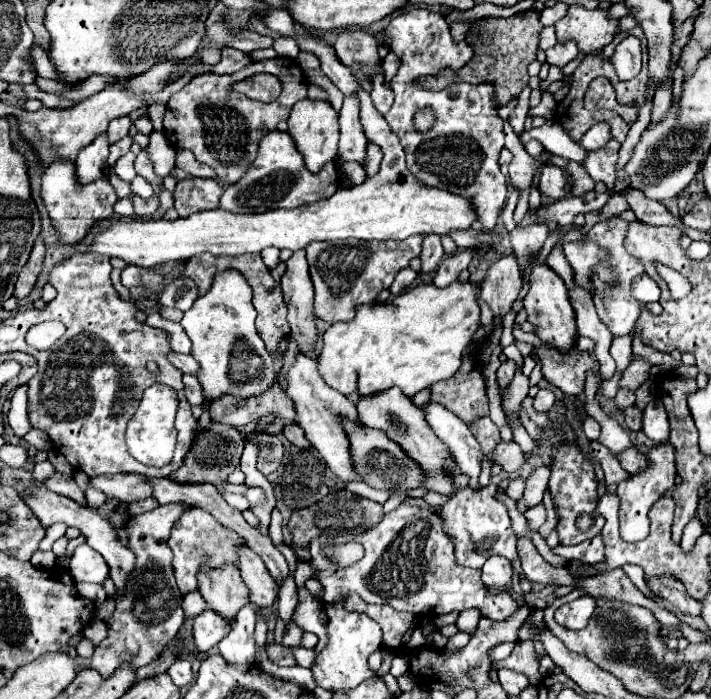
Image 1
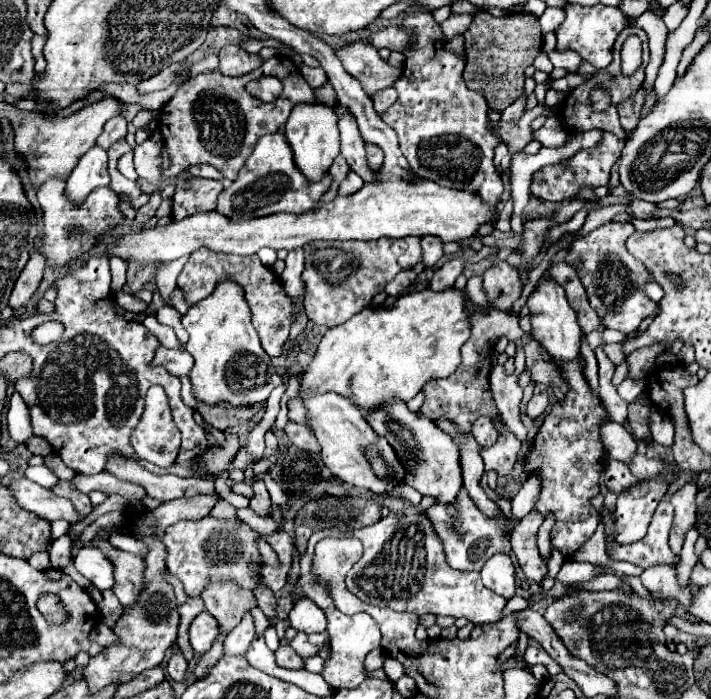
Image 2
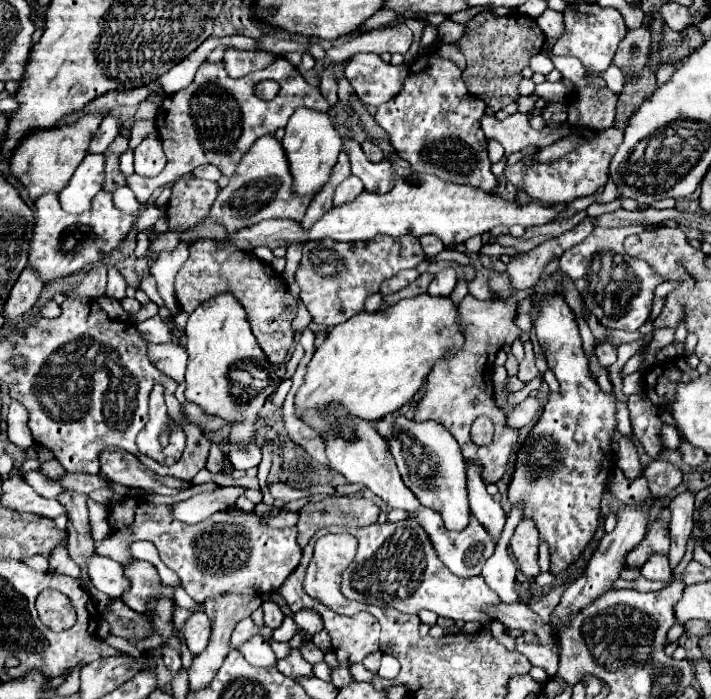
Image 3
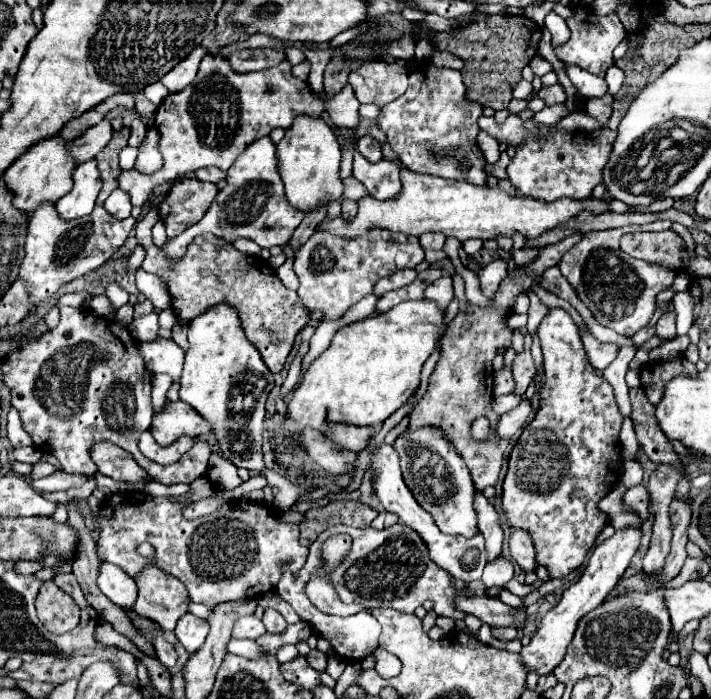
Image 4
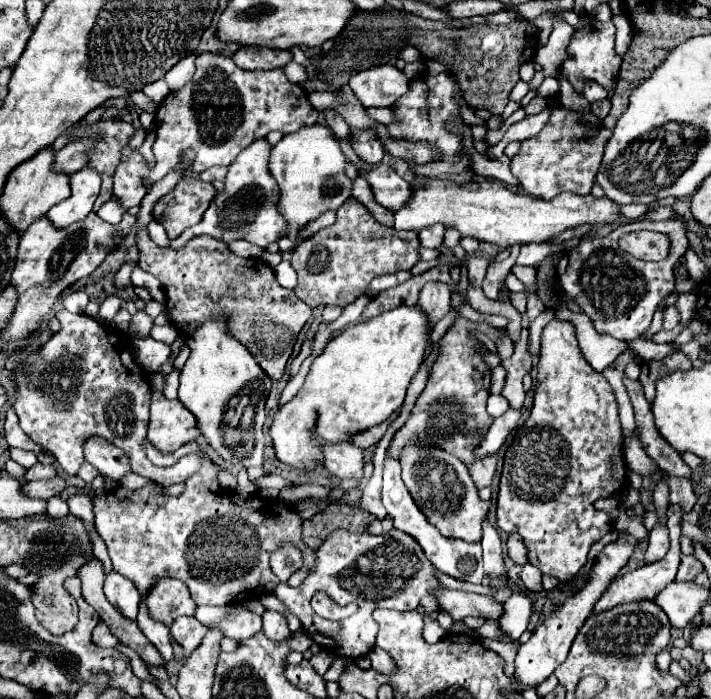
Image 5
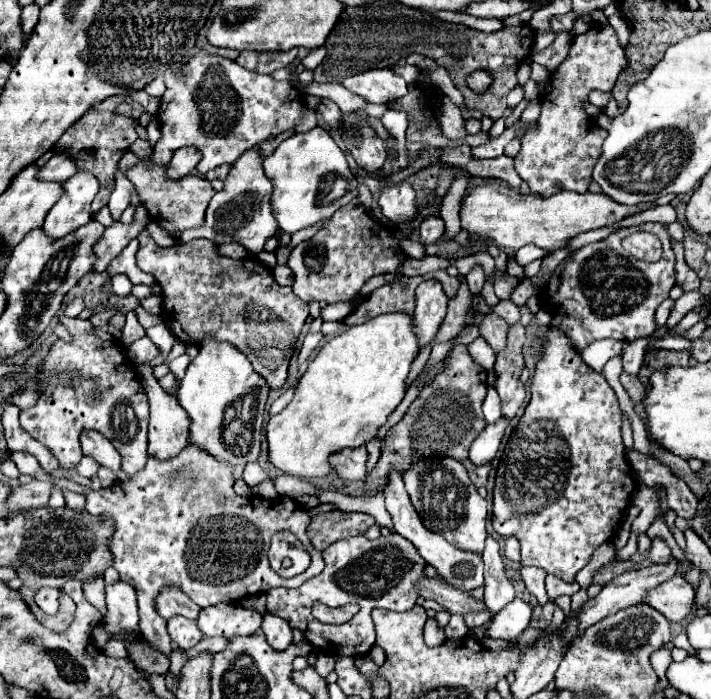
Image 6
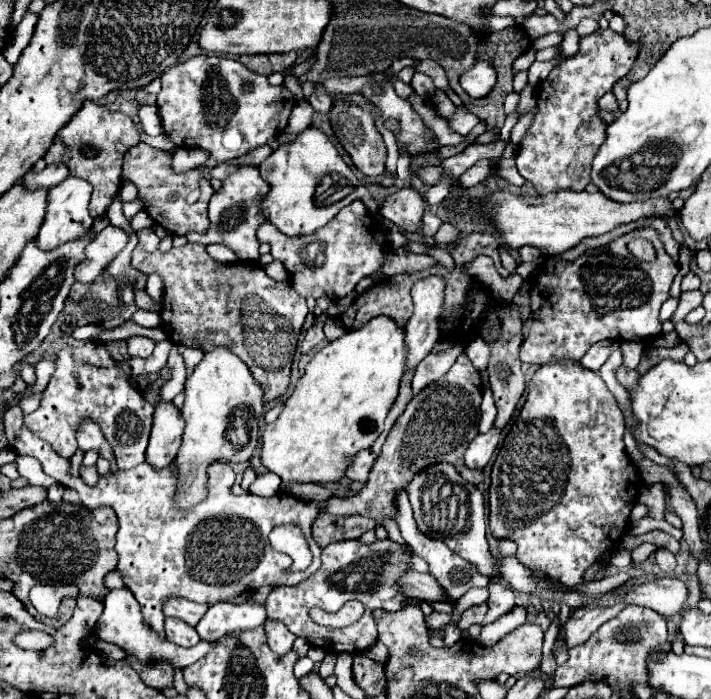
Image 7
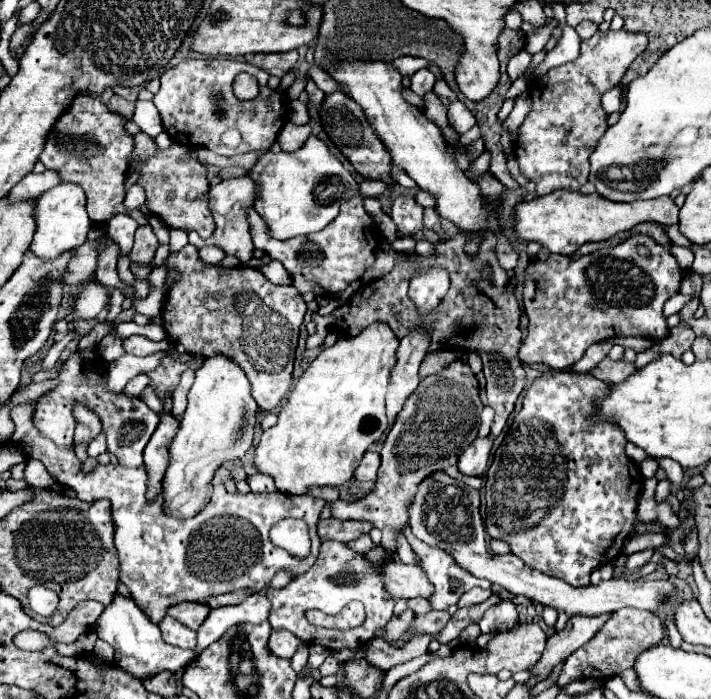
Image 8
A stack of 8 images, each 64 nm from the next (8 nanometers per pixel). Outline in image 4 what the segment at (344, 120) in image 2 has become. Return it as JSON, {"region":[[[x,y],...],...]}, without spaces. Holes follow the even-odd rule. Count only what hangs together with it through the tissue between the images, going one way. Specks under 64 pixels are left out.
{"region":[[[354,150],[354,178],[358,178],[368,188],[368,194],[376,200],[394,200],[402,190],[398,164],[392,162],[392,168],[386,166],[386,160],[372,164],[364,160],[358,150]]]}

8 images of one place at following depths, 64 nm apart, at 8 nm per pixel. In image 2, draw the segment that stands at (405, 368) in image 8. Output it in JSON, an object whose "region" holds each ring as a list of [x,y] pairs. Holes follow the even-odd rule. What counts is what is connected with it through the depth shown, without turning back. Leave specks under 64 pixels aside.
{"region":[[[452,258],[440,270],[434,272],[434,276],[430,280],[430,288],[434,292],[442,292],[446,288],[452,288],[460,274],[462,274],[462,260],[460,258]]]}

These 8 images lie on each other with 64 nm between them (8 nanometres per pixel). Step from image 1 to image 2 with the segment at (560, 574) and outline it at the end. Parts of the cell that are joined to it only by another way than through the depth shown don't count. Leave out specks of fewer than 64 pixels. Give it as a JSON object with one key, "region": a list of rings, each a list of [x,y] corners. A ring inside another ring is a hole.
{"region":[[[528,512],[514,528],[510,544],[512,544],[512,552],[518,558],[518,564],[524,572],[524,576],[528,580],[534,582],[542,582],[544,574],[548,572],[546,564],[542,562],[540,554],[538,554],[538,546],[536,546],[536,536],[538,536],[538,528],[544,522],[544,518],[538,512]]]}

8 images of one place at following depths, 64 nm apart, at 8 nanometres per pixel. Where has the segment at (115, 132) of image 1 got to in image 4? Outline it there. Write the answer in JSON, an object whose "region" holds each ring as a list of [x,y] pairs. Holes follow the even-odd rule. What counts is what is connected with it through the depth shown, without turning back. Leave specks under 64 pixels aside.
{"region":[[[104,118],[100,124],[88,128],[80,138],[76,138],[68,146],[68,152],[76,160],[76,166],[78,166],[78,164],[84,164],[86,160],[92,160],[96,152],[100,152],[100,148],[108,144],[110,138],[112,138],[112,124],[110,120]]]}

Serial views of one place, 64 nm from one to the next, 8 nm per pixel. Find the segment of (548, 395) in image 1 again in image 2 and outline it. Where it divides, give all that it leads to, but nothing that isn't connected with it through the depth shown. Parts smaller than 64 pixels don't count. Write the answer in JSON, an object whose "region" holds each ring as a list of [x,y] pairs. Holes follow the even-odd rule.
{"region":[[[534,394],[534,396],[530,398],[530,402],[526,404],[526,410],[524,410],[524,412],[526,412],[528,418],[536,420],[536,418],[540,418],[540,416],[546,412],[548,404],[550,404],[548,394]]]}

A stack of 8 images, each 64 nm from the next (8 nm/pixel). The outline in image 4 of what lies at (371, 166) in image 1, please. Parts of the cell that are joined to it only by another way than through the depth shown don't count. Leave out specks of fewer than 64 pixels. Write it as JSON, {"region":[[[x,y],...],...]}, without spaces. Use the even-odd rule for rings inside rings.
{"region":[[[360,136],[356,142],[356,148],[368,162],[378,162],[382,158],[382,146],[372,136]]]}

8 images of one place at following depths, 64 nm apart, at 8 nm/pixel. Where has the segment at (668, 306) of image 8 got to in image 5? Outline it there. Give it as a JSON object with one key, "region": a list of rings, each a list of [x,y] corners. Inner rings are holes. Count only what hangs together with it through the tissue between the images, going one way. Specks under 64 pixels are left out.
{"region":[[[658,307],[655,316],[653,317],[652,323],[650,325],[650,328],[641,336],[642,339],[647,339],[649,337],[652,337],[654,334],[658,333],[663,326],[663,314],[665,312],[665,308]]]}

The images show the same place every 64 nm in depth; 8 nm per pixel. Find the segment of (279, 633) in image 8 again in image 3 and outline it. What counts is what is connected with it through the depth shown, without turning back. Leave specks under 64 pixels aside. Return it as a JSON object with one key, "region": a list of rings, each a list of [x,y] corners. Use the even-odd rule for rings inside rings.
{"region":[[[264,602],[262,608],[264,608],[264,624],[266,624],[268,628],[276,630],[276,628],[282,624],[284,614],[280,612],[280,608],[278,608],[274,602]]]}

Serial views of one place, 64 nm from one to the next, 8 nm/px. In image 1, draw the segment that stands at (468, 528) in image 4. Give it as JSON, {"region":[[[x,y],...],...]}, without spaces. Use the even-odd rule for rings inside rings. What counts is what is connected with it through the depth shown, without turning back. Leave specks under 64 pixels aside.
{"region":[[[390,388],[388,392],[376,394],[376,396],[368,396],[368,398],[360,398],[358,400],[358,414],[362,424],[368,424],[368,428],[376,428],[382,430],[390,440],[394,440],[408,458],[412,458],[422,474],[422,488],[444,494],[444,496],[452,496],[454,494],[454,476],[448,472],[450,468],[450,460],[452,450],[432,432],[432,428],[428,428],[428,422],[424,418],[424,412],[412,404],[412,400],[408,400],[408,396],[404,396],[398,388]]]}

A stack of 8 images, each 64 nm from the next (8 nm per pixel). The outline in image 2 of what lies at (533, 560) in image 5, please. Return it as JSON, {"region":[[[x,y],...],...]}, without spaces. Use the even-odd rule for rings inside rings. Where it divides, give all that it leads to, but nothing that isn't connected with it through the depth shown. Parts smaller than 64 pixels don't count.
{"region":[[[544,280],[540,288],[528,298],[530,320],[532,320],[532,338],[538,340],[546,352],[552,356],[560,370],[560,378],[568,384],[568,392],[562,402],[550,406],[550,412],[544,416],[540,430],[536,432],[532,446],[524,458],[526,478],[536,476],[542,484],[540,496],[534,504],[534,510],[544,518],[552,514],[556,518],[554,528],[550,530],[550,540],[554,548],[562,552],[564,558],[574,554],[598,526],[598,512],[592,506],[592,498],[600,492],[600,474],[606,468],[606,450],[600,442],[600,426],[610,420],[598,396],[590,390],[584,366],[580,364],[580,326],[576,312],[572,312],[564,290],[552,280]]]}

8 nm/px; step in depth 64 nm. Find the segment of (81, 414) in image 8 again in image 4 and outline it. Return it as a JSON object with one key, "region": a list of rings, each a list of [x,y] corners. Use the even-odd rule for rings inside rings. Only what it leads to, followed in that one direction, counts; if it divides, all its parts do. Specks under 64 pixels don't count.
{"region":[[[108,442],[94,444],[90,450],[90,458],[96,464],[98,472],[112,480],[130,482],[130,484],[148,480],[148,476],[144,476],[144,470],[132,460],[132,456],[128,456],[128,452],[124,452],[116,444]]]}

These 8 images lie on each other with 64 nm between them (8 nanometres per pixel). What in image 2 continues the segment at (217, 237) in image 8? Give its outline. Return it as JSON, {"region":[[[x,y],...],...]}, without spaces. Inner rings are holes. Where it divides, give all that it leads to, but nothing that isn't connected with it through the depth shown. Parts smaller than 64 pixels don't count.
{"region":[[[280,132],[262,136],[254,152],[246,158],[244,166],[238,172],[238,178],[220,192],[216,212],[224,214],[230,220],[246,220],[246,218],[260,218],[270,216],[278,212],[292,212],[292,214],[304,214],[320,200],[320,196],[328,190],[328,184],[332,182],[330,174],[324,176],[324,180],[316,184],[308,184],[300,172],[296,172],[296,164],[292,160],[292,150],[288,148],[288,142]],[[186,256],[178,258],[178,260],[170,260],[170,262],[162,262],[158,268],[156,268],[156,288],[158,288],[158,294],[162,296],[162,300],[168,304],[170,302],[170,294],[174,292],[176,288],[176,278],[180,274],[180,270],[184,268],[186,264]]]}

